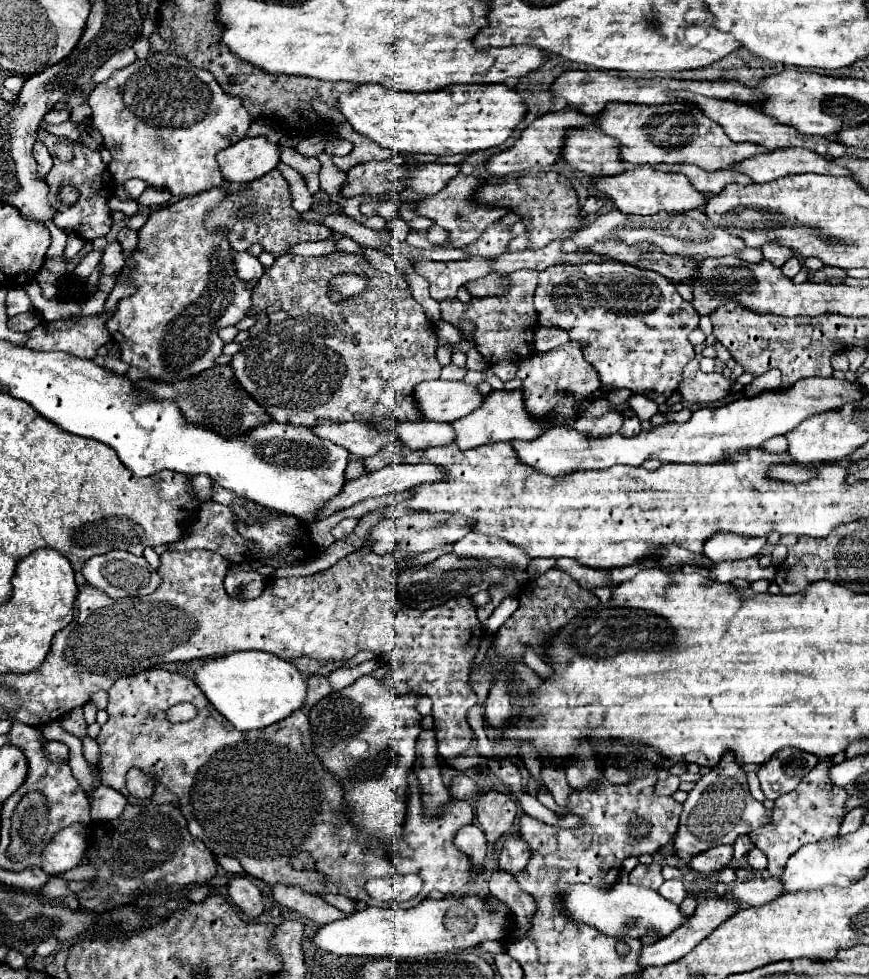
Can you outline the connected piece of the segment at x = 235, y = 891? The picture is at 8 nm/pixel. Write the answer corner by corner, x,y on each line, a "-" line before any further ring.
241,876
231,878
227,882
227,890
229,890
233,904
237,904
249,918
257,918
259,914
263,914
265,910
263,896
251,878
241,878

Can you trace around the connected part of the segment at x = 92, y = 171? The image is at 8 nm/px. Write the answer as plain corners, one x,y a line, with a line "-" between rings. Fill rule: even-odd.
73,146
73,158
71,160
61,160
57,156
55,158
55,166
53,170
47,174
47,184
49,188
55,192
53,200
59,198
63,184
73,184
73,188
77,192
81,192
83,202
75,202
75,204
63,204
59,200
59,204
55,204
59,210
57,212
65,212
65,218
55,218
55,226
63,228
63,230
73,230
77,236
81,236
83,240
93,242
95,238
107,236
111,230
111,210
107,208
107,200
113,196
113,180
111,174
107,172
107,164
103,164
101,154
97,150
89,150
85,146

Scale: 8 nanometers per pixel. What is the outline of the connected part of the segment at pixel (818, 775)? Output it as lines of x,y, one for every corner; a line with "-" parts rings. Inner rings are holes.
819,762
801,782
795,790
781,794
775,800
775,808
773,808
773,818
769,824
753,830
749,834
749,838
753,840
753,844
757,848
761,848
769,860
769,874
779,878
785,862
791,854
795,854
803,844
809,842
819,842
825,838
833,838
839,832
839,824
845,816
845,800
847,796
837,796
839,790
835,790
835,786
831,786
827,774
823,772
823,762
-
825,790
825,794
823,794
-
831,792
831,794
827,794

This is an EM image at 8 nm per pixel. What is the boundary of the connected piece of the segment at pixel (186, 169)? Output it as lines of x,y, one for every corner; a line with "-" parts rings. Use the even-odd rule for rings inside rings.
153,54
115,72
107,82
95,86
89,94
89,106
93,110
93,128
101,132
105,148
119,146
119,176
113,176
113,180
123,184
129,178
141,178
149,186
169,190
173,196
195,196
221,186
223,172
215,156
219,150
243,140
253,122
241,98
225,94
211,72
195,68
173,54

